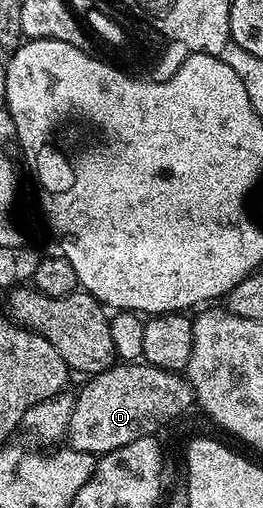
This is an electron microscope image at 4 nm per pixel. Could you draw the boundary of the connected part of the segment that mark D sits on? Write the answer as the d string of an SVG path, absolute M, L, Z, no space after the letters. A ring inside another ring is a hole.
M120 362L101 374L93 374L87 379L84 388L76 394L74 412L70 412L70 424L66 442L71 449L90 454L103 456L130 444L130 440L150 438L159 435L160 429L167 422L180 418L196 402L196 393L188 383L183 373L174 370L163 370L157 366L149 366L147 362Z

